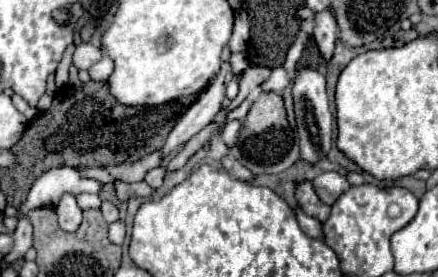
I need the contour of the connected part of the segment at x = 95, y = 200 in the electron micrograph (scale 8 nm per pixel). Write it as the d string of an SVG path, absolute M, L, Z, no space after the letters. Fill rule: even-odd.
M82 193L76 197L78 199L78 205L82 209L90 209L90 207L100 207L102 205L102 199L100 195L90 195L90 193Z

